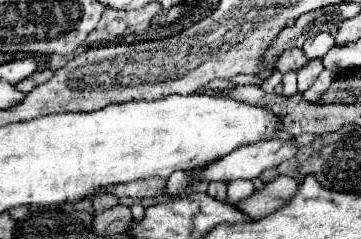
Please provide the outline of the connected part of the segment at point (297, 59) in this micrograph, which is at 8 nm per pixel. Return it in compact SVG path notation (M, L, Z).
M288 49L276 57L276 69L282 73L286 73L290 69L300 69L304 63L308 63L308 59L304 57L302 49Z

